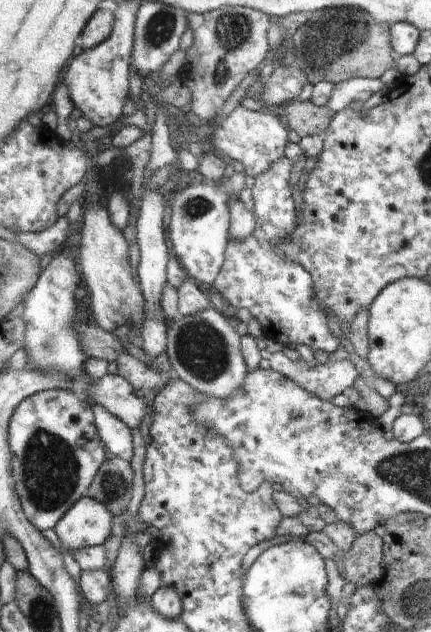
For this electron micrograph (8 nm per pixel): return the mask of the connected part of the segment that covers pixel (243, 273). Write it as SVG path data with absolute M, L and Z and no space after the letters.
M283 157L267 173L254 177L254 188L252 188L254 210L252 214L255 217L255 228L253 234L242 241L232 239L229 242L222 272L213 284L216 290L222 294L226 303L238 309L248 309L252 313L252 317L260 322L267 336L274 341L280 342L284 346L308 345L315 351L320 349L332 354L338 348L338 340L328 330L325 308L322 308L316 301L314 280L304 267L295 261L287 261L279 252L280 242L290 238L297 228L294 200L292 200L293 192L289 186L292 168L292 161Z

